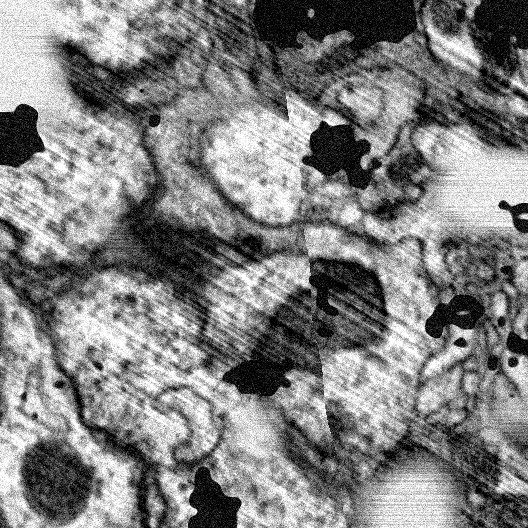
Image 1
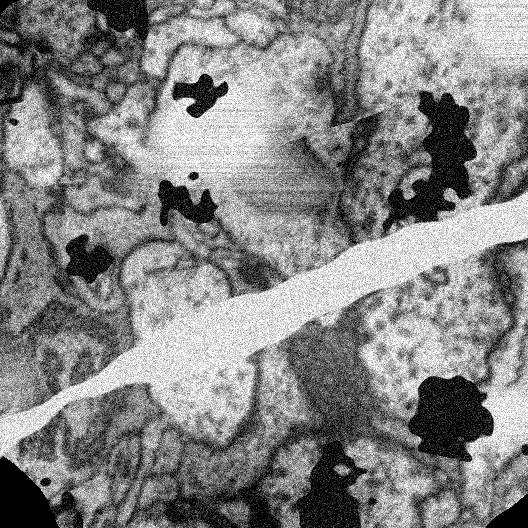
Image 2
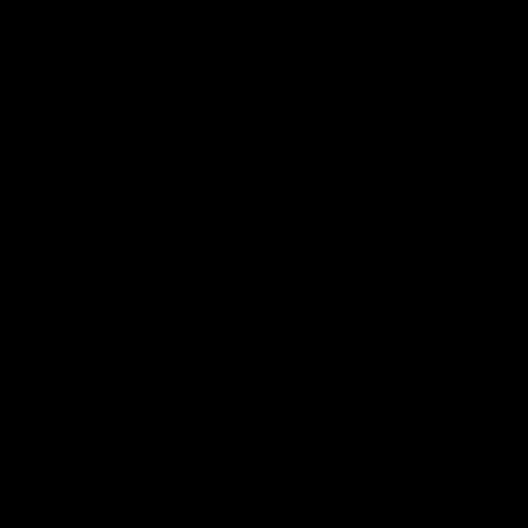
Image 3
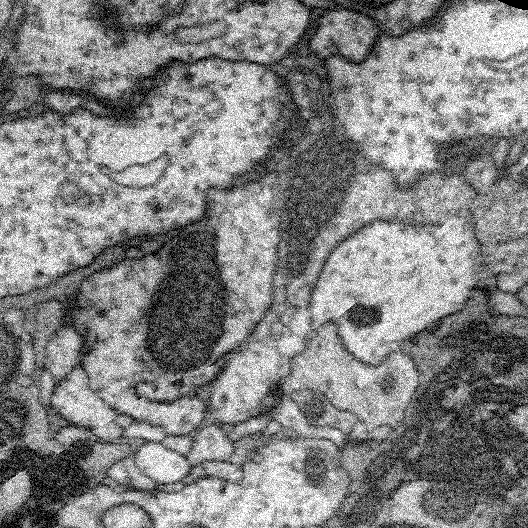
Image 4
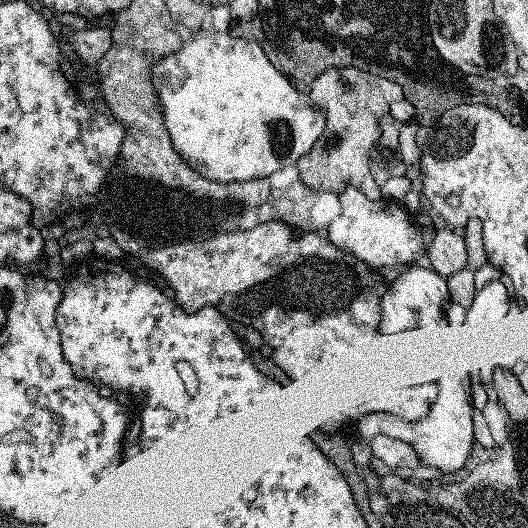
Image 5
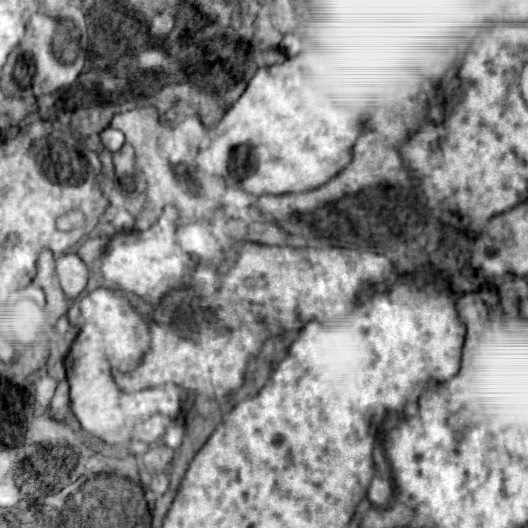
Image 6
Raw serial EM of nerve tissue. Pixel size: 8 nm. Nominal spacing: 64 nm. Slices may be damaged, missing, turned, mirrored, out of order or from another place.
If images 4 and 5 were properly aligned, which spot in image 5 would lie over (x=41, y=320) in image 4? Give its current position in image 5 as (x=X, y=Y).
(x=375, y=474)

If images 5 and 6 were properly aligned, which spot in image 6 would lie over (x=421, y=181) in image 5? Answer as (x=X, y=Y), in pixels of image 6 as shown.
(x=94, y=208)

